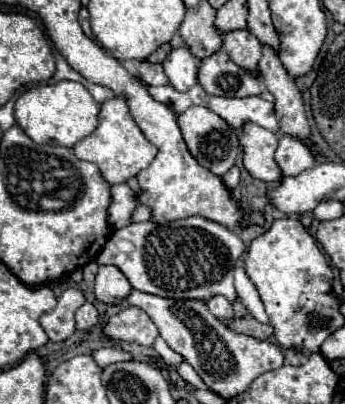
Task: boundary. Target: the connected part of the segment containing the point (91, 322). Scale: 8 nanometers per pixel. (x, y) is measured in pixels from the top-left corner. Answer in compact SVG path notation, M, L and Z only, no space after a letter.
M86 302L76 310L76 328L78 330L90 330L98 324L98 310L94 304Z

